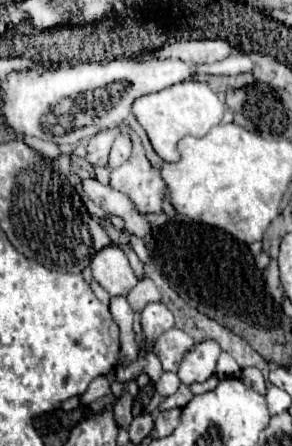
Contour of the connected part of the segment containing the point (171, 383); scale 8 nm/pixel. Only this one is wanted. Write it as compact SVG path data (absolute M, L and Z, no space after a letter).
M162 373L160 381L156 383L156 391L158 391L162 397L170 397L170 395L176 393L178 385L180 385L180 379L178 379L176 373Z

